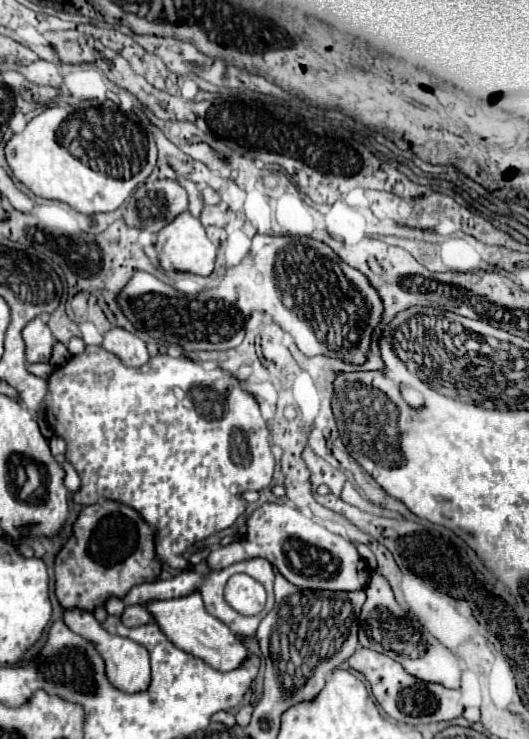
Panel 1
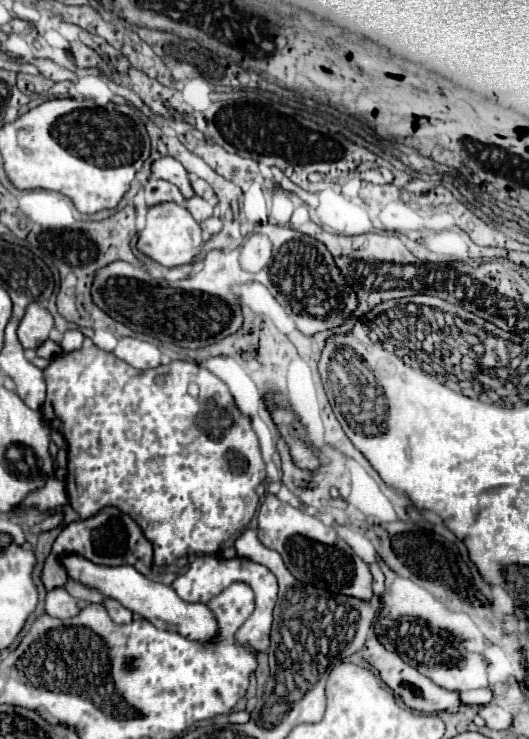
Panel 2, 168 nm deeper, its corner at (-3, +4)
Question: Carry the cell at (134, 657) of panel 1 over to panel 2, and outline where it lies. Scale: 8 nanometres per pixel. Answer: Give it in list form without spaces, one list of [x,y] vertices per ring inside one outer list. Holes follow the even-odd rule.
[[[53,588],[45,596],[45,612],[53,618],[71,618],[79,612],[79,606],[65,588]]]

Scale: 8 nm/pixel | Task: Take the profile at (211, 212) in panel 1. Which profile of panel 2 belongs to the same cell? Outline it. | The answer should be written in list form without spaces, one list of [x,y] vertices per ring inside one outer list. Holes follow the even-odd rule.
[[[197,196],[185,200],[185,208],[189,210],[189,214],[191,214],[197,222],[203,222],[203,220],[207,220],[209,216],[213,216],[213,210],[215,210],[213,204],[209,204],[209,202],[205,202],[203,198],[197,198]]]

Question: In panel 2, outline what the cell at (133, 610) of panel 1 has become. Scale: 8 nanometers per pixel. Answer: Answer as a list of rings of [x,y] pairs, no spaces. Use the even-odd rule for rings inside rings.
[[[105,598],[101,604],[105,606],[105,610],[109,612],[109,616],[111,616],[113,622],[117,622],[117,624],[129,624],[133,620],[133,614],[125,606],[121,606],[117,600]]]

